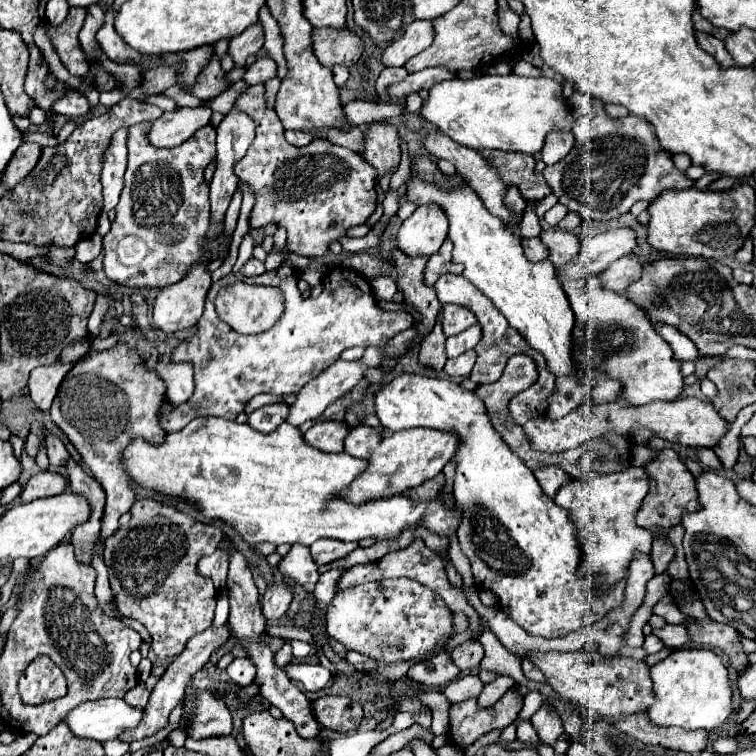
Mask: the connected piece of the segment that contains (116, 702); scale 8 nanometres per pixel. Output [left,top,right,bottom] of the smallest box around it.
[64,699,142,741]

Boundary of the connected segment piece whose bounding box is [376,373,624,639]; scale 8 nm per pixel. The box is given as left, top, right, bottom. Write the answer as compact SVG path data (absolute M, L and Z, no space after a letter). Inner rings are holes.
M402 373L390 385L384 385L376 393L376 415L388 433L396 433L410 427L430 427L440 431L454 431L458 437L458 449L452 457L456 463L454 475L454 499L462 509L458 539L462 553L468 557L476 587L490 589L498 597L498 607L516 621L528 635L538 635L544 639L564 637L580 627L600 621L610 609L624 601L624 581L614 589L606 591L604 597L592 599L592 581L582 581L576 571L580 565L580 541L576 539L576 529L568 519L568 511L558 507L548 499L538 485L534 473L516 459L516 453L508 449L500 433L492 427L488 409L480 397L472 391L462 389L450 379L432 379L422 375Z

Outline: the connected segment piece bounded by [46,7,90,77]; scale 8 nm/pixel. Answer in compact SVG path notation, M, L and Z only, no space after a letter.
M72 7L66 21L60 27L54 29L54 27L46 25L48 37L54 45L60 61L64 63L64 67L72 75L78 75L78 77L86 77L88 69L90 69L88 63L86 63L84 51L80 49L80 43L78 43L78 31L84 23L84 17L86 17L86 9Z

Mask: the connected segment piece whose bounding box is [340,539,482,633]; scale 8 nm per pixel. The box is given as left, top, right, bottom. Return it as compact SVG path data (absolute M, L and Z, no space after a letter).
M414 539L406 549L398 549L394 553L388 553L384 555L380 561L376 563L368 563L368 565L356 565L352 569L348 569L348 573L344 573L342 581L340 581L340 591L346 589L346 587L352 587L352 585L360 585L360 583L368 583L368 581L382 581L382 579L392 579L392 577L408 577L408 579L414 579L422 585L426 585L428 589L432 589L434 593L438 593L446 605L454 611L454 613L460 613L464 611L470 619L470 629L478 629L478 633L482 633L482 625L480 625L480 619L478 619L478 613L474 611L474 607L468 603L466 595L462 589L456 589L454 585L450 585L448 577L446 577L446 569L444 569L444 561L440 555L436 555L434 551L430 551L422 539Z

